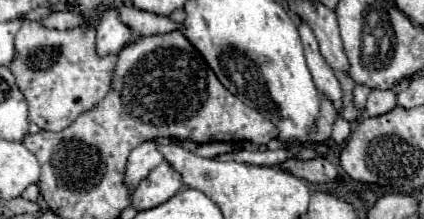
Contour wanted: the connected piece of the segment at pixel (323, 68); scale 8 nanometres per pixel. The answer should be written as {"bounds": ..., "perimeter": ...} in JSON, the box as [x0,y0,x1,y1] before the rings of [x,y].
{"bounds":[297,21,341,109],"perimeter":[[[301,21],[297,29],[299,29],[301,43],[303,43],[303,47],[305,47],[307,67],[309,67],[309,71],[311,71],[311,75],[313,75],[313,81],[315,81],[317,89],[323,91],[323,93],[335,103],[335,107],[339,109],[339,107],[341,107],[341,85],[339,85],[339,81],[335,79],[333,69],[331,69],[331,67],[323,61],[323,57],[319,55],[317,39],[315,39],[311,27],[309,27],[305,21]]]}

